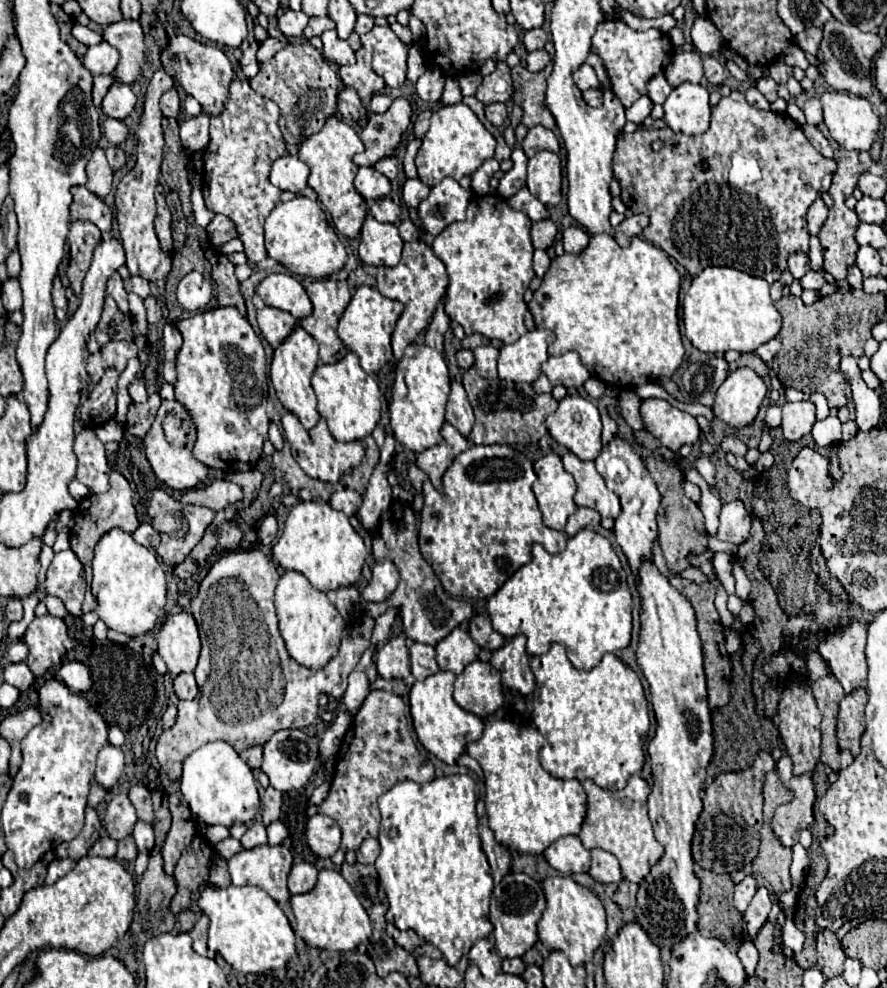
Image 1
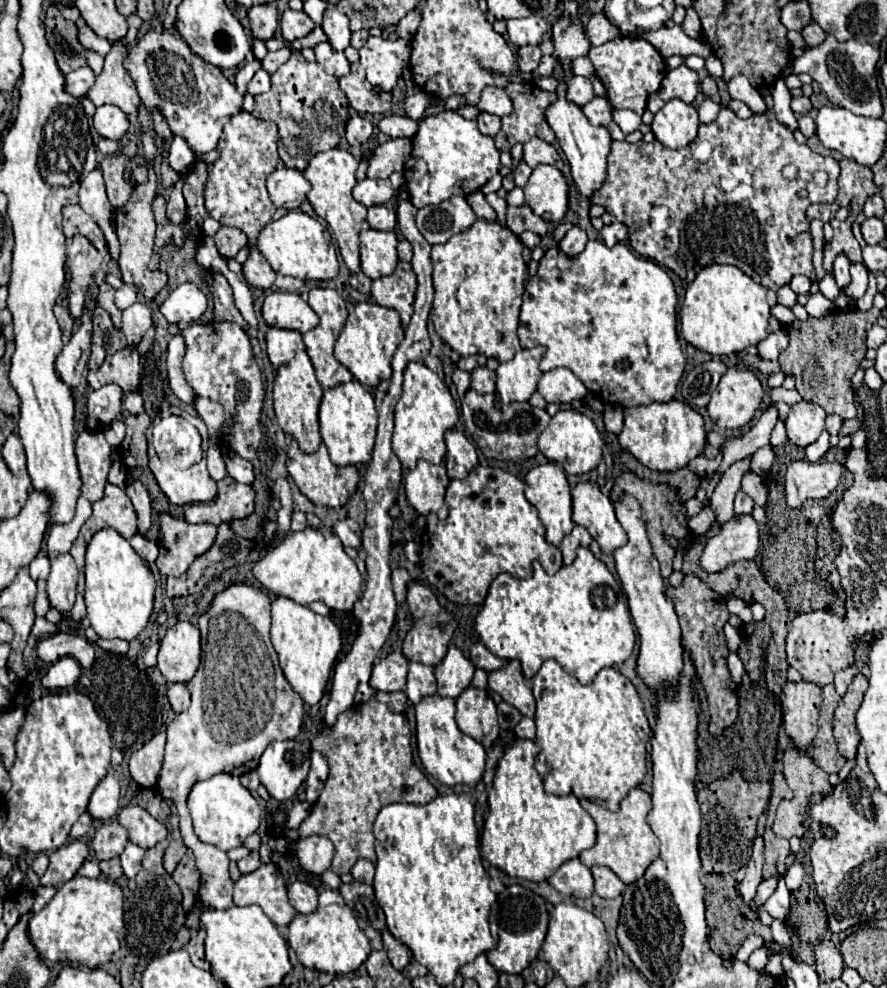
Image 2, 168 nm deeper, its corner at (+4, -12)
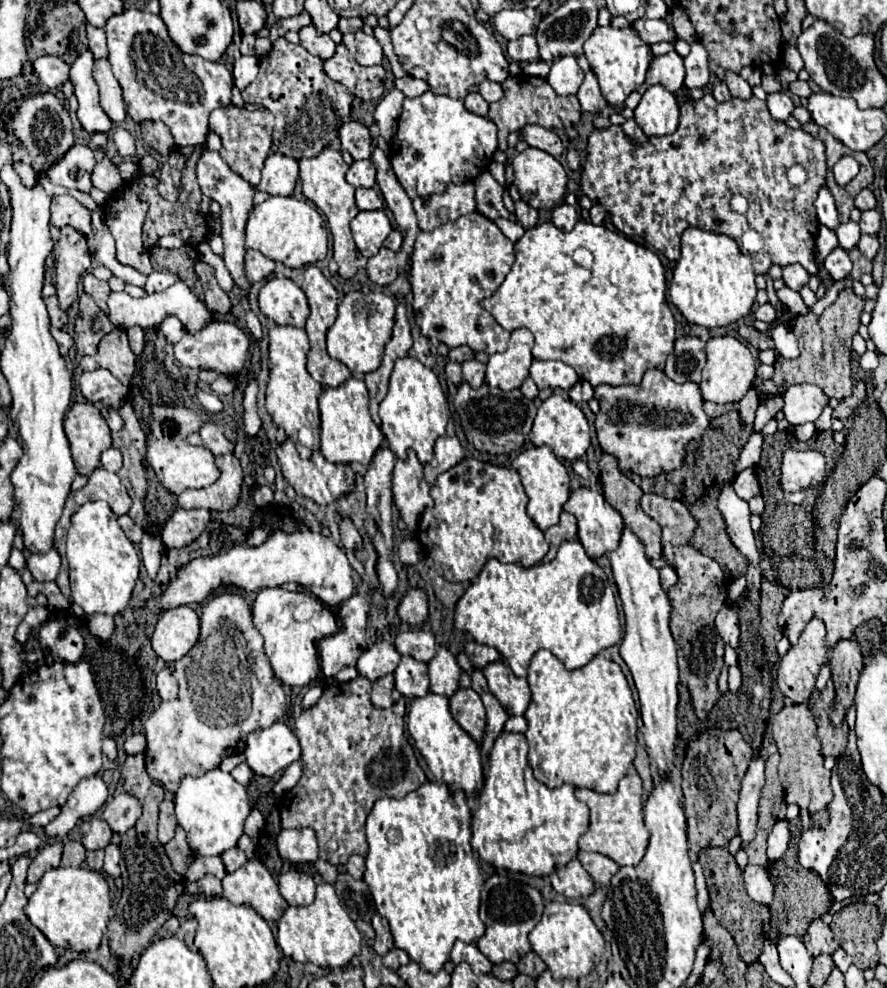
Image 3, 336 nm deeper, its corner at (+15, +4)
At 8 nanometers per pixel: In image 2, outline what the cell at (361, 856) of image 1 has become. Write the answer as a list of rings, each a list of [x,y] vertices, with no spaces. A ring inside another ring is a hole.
[[[358,860],[354,864],[354,868],[352,868],[352,876],[358,882],[372,884],[372,880],[374,880],[374,862],[370,862],[370,860]]]

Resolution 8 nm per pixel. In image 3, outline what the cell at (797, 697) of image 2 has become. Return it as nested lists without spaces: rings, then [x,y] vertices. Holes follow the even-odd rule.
[[[813,618],[807,628],[803,630],[803,634],[799,636],[797,644],[793,644],[789,648],[789,652],[779,660],[779,668],[777,668],[777,682],[779,688],[783,692],[783,696],[787,696],[791,702],[801,704],[801,702],[809,702],[811,692],[815,690],[815,680],[819,676],[821,666],[827,662],[827,648],[825,648],[825,624],[819,618]]]

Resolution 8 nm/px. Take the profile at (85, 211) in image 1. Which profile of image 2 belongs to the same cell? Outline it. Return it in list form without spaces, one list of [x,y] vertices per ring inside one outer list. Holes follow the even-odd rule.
[[[66,206],[64,210],[64,236],[72,238],[76,234],[86,236],[100,252],[106,252],[106,240],[100,226],[78,206]]]

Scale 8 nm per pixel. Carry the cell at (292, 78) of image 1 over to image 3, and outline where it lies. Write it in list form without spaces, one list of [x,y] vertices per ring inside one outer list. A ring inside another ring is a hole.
[[[277,38],[267,56],[259,60],[257,78],[241,92],[247,104],[263,104],[275,116],[273,144],[289,158],[313,158],[321,148],[337,138],[345,120],[349,120],[353,94],[331,80],[323,70],[323,60],[309,54],[301,44]]]

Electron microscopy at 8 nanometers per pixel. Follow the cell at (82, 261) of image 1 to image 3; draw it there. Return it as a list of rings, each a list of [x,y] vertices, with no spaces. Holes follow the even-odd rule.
[[[69,226],[61,228],[61,238],[55,246],[55,288],[61,310],[67,310],[77,300],[81,276],[91,266],[91,254],[85,236]]]

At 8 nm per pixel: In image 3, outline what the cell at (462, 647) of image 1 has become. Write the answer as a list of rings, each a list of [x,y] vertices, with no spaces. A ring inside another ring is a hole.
[[[439,648],[435,658],[429,662],[431,692],[451,698],[459,690],[459,676],[461,668],[455,656],[447,648]]]

